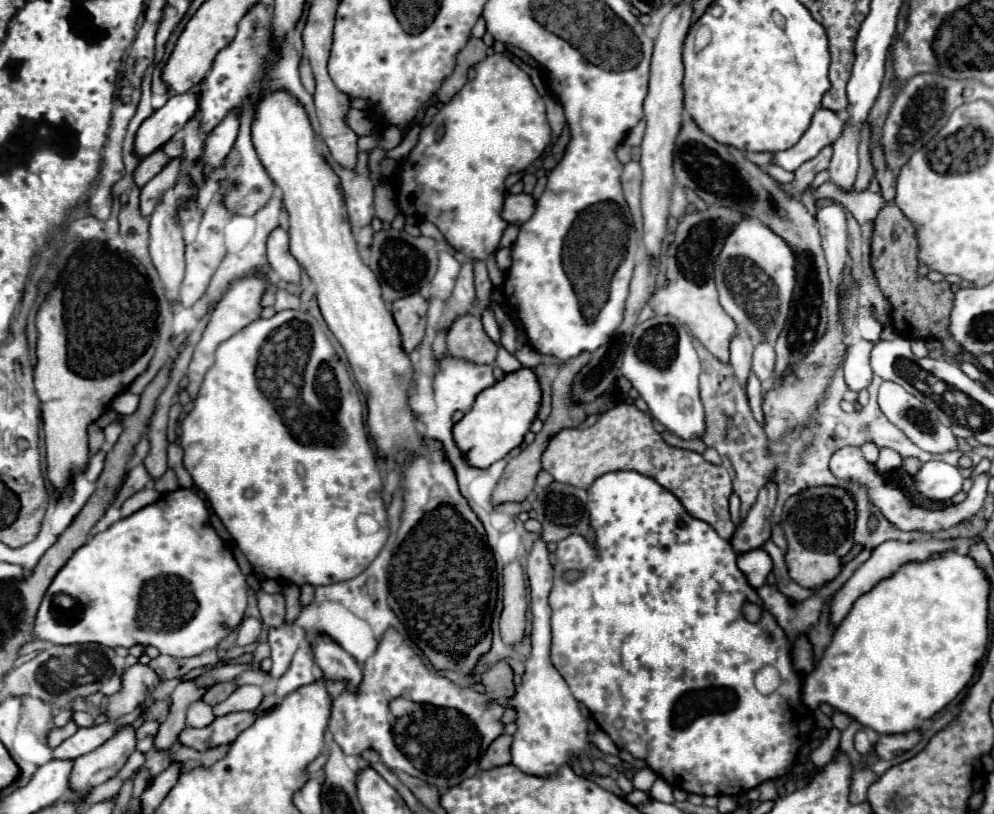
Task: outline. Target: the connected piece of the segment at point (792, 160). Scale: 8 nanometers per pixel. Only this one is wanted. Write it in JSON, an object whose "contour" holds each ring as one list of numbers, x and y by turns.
{"contour":[[821,107,813,115,811,127,803,133,799,143,785,149,785,151,775,153,771,163,781,165,787,171,795,171,801,163,813,159,823,147,833,145,841,137,843,127,845,127,845,121,843,121,843,117,839,113]]}

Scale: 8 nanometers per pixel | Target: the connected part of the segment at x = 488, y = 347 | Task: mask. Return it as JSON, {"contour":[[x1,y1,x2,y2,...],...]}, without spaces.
{"contour":[[465,315,459,317,447,333,447,353,479,365,493,365,497,357,497,345,483,331,481,319]]}

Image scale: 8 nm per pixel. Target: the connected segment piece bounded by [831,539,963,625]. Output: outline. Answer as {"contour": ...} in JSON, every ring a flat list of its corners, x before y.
{"contour":[[931,539,931,541,911,541,911,543,901,543,901,541,885,541,881,543,877,549,873,549,869,561,865,561,855,573,853,577,833,595,833,603,831,603,831,623,833,625,839,625,847,611,853,607,855,599,867,591,871,591,871,587,875,587,875,583,879,583,881,579,885,577,891,577,903,563,907,561,915,561,915,559,927,559,931,557,933,553,939,553,939,551,945,551,945,549,959,549,963,545,963,539,947,539,947,541,937,541,937,539]]}

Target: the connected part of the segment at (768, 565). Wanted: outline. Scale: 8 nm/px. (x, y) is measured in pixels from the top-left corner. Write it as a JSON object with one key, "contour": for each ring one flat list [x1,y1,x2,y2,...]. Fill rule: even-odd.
{"contour":[[759,547,759,549,751,549,751,551,745,551,737,557,737,565,739,569,743,571,743,575,747,577,749,585,751,587,761,587,769,575,769,571,773,569,773,561,769,557,769,553]]}

